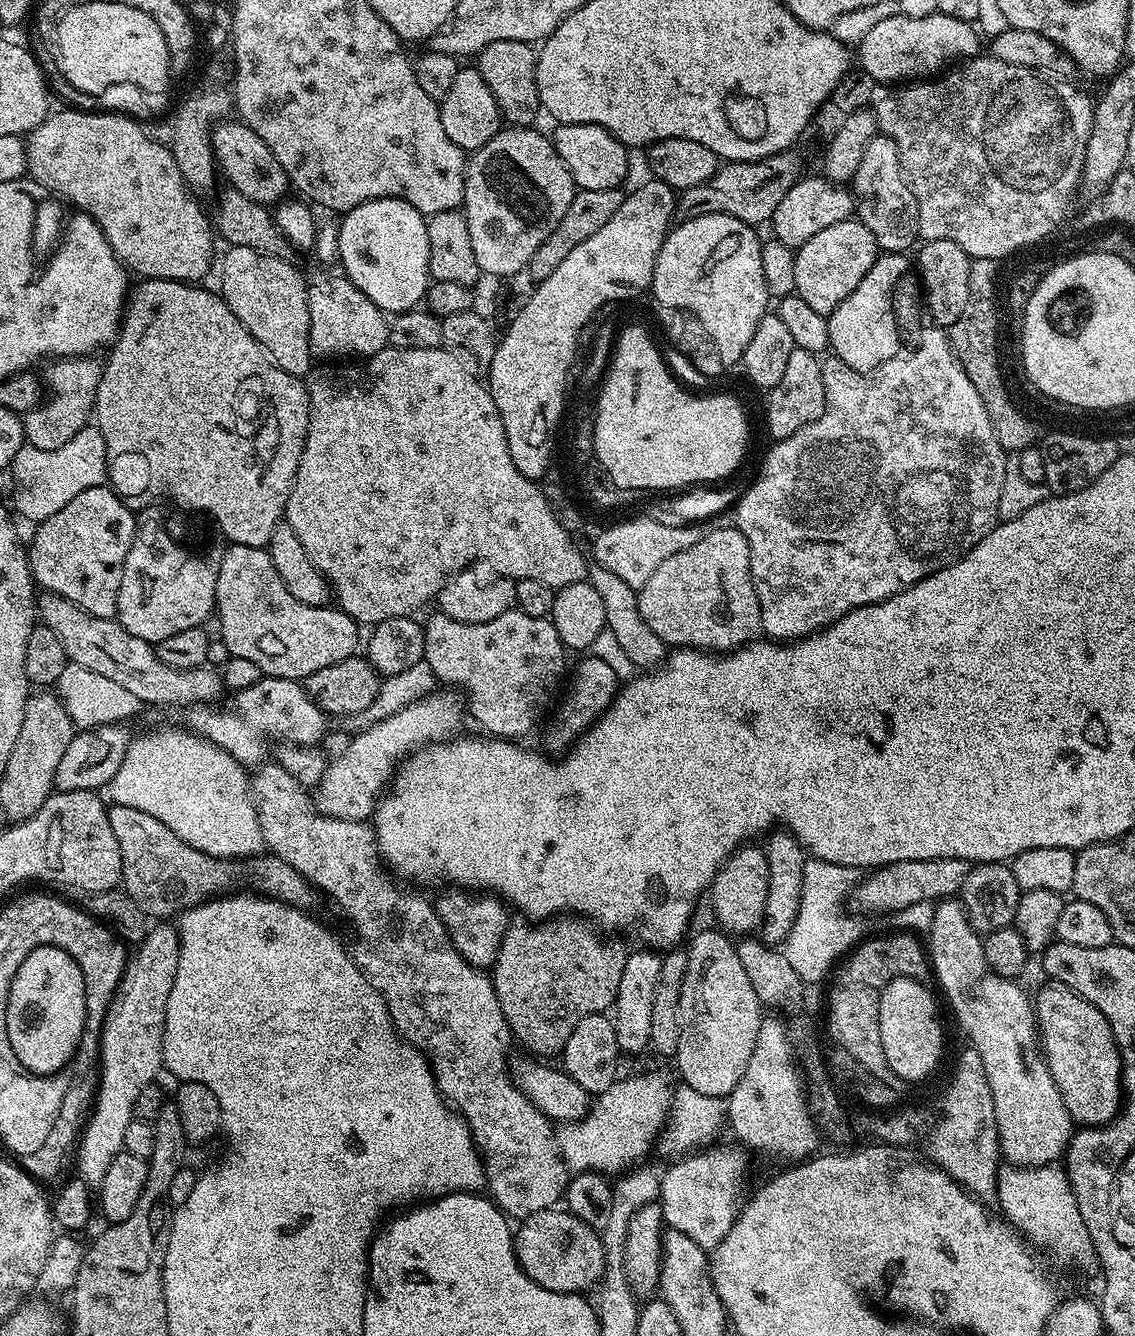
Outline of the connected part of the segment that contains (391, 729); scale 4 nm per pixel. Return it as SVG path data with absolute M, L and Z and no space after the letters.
M438 688L428 693L420 700L416 700L402 708L400 711L388 716L388 718L365 728L358 733L335 758L329 761L328 768L324 771L322 779L314 788L312 796L317 811L324 816L338 817L343 820L365 821L369 819L380 797L385 793L391 783L397 766L411 753L427 747L430 743L443 743L451 739L460 729L463 716L466 716L466 698L461 691L452 691L446 688Z

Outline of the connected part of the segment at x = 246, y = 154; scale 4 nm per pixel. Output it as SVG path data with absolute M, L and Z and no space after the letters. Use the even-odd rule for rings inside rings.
M236 118L217 123L212 129L212 145L223 179L225 176L227 183L246 194L246 198L265 206L276 206L289 195L286 170L278 166L278 158L270 154L270 146L266 146L266 142L262 142L262 138L258 138L258 134L254 134L247 124Z

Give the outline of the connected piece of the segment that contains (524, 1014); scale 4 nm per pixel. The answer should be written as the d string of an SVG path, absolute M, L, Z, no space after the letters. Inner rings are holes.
M572 916L520 923L524 924L509 923L494 965L498 1006L504 1008L513 1037L532 1051L529 1053L540 1058L559 1057L570 1034L574 1034L574 1026L584 1016L599 1016L615 1005L616 984L622 979L626 947L620 942L604 942L587 921Z

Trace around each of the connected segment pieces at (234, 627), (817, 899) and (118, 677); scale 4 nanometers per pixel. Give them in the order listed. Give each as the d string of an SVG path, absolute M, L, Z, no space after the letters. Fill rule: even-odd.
M241 544L228 546L228 549L224 552L224 557L218 560L216 569L216 607L214 612L220 618L220 625L222 626L220 640L226 646L228 655L247 658L249 662L254 662L254 666L258 666L258 670L265 677L302 682L310 674L314 674L314 670L323 670L326 666L334 666L334 662L342 662L346 658L357 655L358 649L362 644L362 636L360 640L361 625L357 624L354 618L350 618L345 612L340 611L339 607L325 606L315 608L314 606L306 606L306 602L298 602L298 598L294 598L294 594L290 594L290 590L286 590L286 585L282 582L282 578L278 578L278 570L274 570L274 562L270 558L267 548L255 548L254 546L242 546Z
M805 859L798 918L794 918L794 926L782 945L786 962L790 962L794 974L798 974L805 985L826 979L828 971L835 966L836 959L838 964L841 958L847 957L861 943L860 924L854 917L848 916L844 909L844 900L846 904L857 883L858 872L855 868L838 866L825 860Z
M44 592L37 597L37 615L39 623L54 630L54 635L62 642L71 663L86 666L86 670L94 670L94 674L102 674L102 678L110 678L110 682L118 682L118 686L130 690L130 694L134 694L134 698L138 698L141 705L169 704L172 708L187 710L192 705L211 705L219 698L220 692L222 693L219 671L208 666L194 670L174 670L174 666L166 666L166 662L158 658L153 645L147 644L142 638L134 638L134 634L130 634L130 630L123 628L119 620L115 618L107 620L91 616L89 612L82 610L74 602L53 592Z

